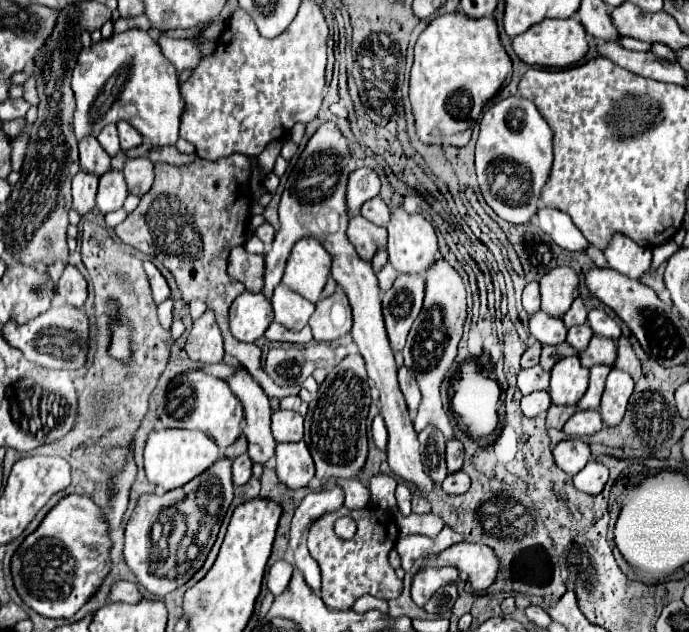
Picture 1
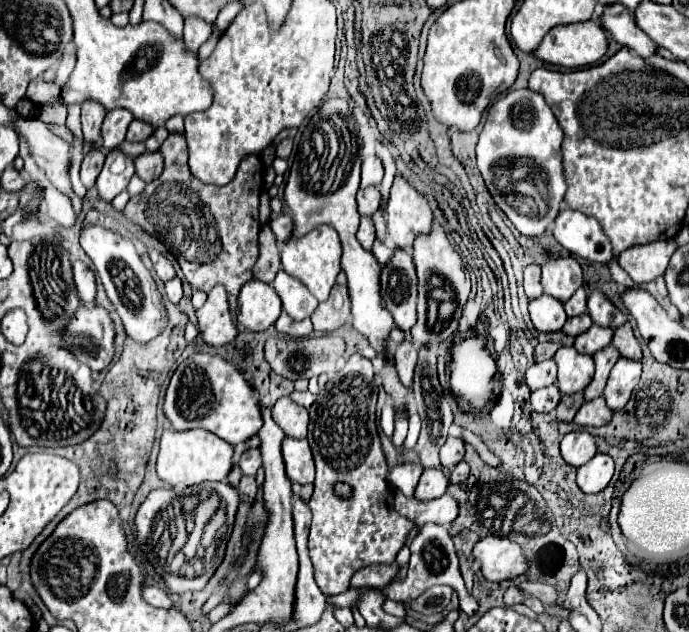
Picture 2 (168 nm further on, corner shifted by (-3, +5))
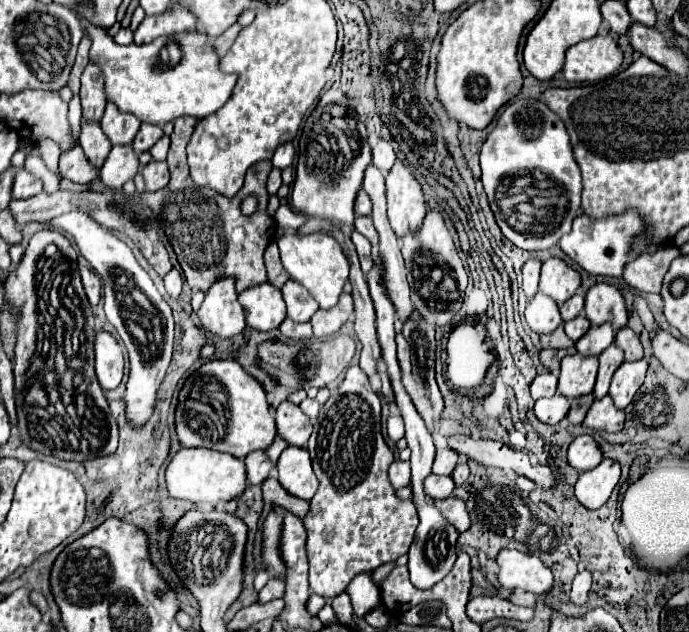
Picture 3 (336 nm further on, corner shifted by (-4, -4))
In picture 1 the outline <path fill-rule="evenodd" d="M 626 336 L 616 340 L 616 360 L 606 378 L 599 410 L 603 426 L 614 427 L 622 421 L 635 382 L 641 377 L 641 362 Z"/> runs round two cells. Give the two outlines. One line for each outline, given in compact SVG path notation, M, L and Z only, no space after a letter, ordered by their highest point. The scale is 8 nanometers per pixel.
M626 336L616 340L616 360L614 366L621 371L627 371L632 379L637 382L641 377L641 362L634 352L633 345Z
M613 367L606 378L599 410L603 426L614 427L622 421L630 396L635 389L635 381L627 371Z

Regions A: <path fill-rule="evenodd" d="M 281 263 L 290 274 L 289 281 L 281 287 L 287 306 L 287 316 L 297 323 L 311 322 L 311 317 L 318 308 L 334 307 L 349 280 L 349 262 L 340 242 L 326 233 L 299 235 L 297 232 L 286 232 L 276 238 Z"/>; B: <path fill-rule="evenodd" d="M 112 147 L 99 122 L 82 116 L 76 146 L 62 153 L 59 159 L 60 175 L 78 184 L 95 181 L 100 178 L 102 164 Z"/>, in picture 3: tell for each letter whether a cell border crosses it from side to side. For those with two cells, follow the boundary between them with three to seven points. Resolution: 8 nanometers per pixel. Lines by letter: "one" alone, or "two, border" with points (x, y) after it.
A: two, border (290, 278), (297, 280), (309, 292), (319, 307)
B: two, border (77, 143), (85, 156), (100, 168)

